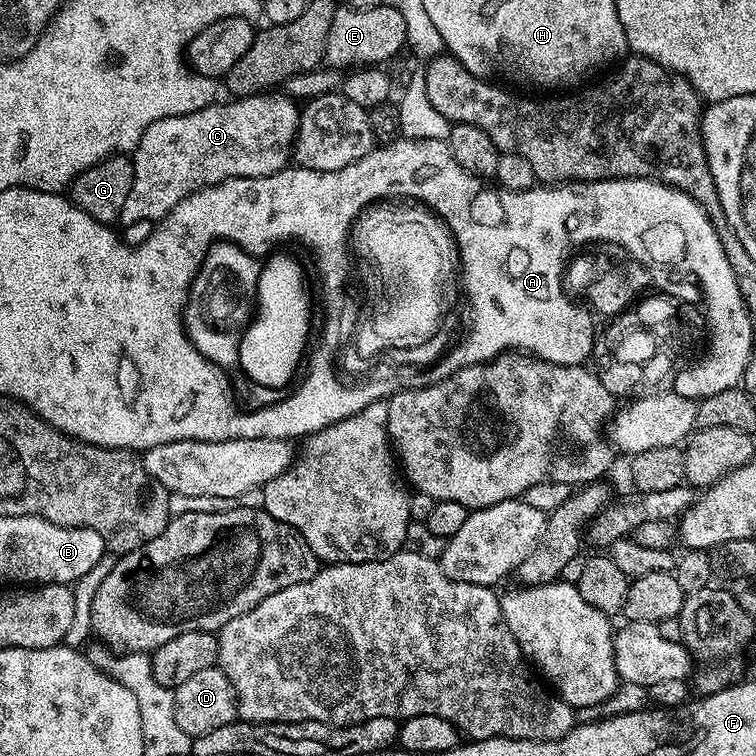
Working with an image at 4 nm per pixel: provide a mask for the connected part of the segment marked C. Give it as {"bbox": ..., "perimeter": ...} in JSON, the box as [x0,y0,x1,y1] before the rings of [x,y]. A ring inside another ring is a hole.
{"bbox":[119,91,302,224],"perimeter":[[[270,91],[258,96],[232,98],[227,101],[229,104],[217,102],[202,110],[194,110],[194,114],[162,118],[146,126],[138,146],[130,156],[134,166],[134,186],[130,186],[130,198],[126,198],[126,206],[122,206],[119,223],[140,224],[143,220],[158,222],[174,206],[178,206],[182,198],[198,190],[234,178],[273,176],[275,172],[289,167],[294,156],[294,141],[302,124],[302,112],[296,109],[297,101],[291,95],[276,95],[280,94]]]}

